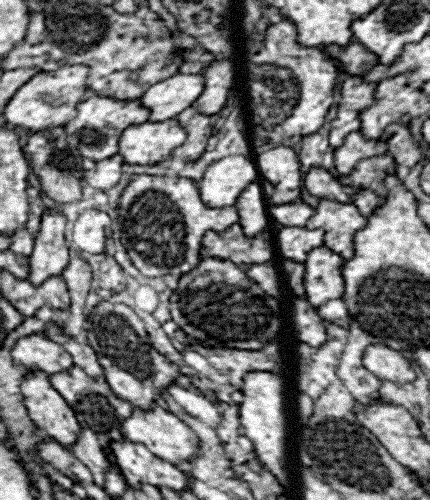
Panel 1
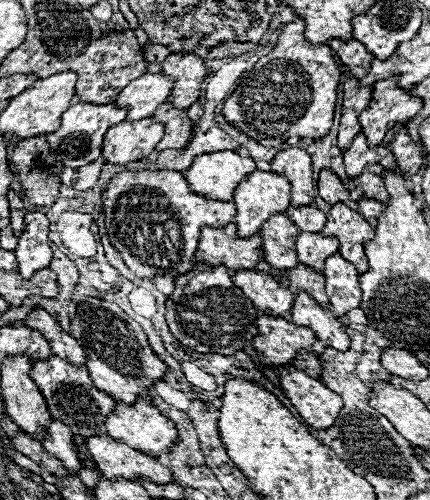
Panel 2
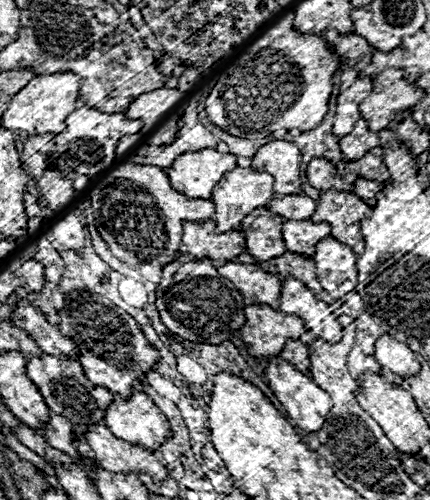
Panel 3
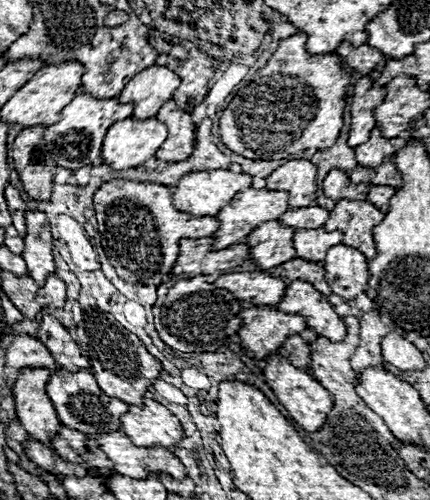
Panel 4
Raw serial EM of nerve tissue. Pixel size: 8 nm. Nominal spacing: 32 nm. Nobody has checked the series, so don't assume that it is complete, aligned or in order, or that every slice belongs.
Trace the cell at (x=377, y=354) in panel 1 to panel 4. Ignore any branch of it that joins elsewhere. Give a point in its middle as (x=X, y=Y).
(x=397, y=352)

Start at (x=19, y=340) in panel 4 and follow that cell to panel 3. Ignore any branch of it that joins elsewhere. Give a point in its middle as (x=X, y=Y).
(x=0, y=337)

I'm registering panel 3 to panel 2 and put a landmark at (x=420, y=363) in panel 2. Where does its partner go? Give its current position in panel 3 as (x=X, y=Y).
(x=414, y=356)

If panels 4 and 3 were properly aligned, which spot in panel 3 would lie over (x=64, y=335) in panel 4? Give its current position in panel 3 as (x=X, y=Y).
(x=40, y=317)

